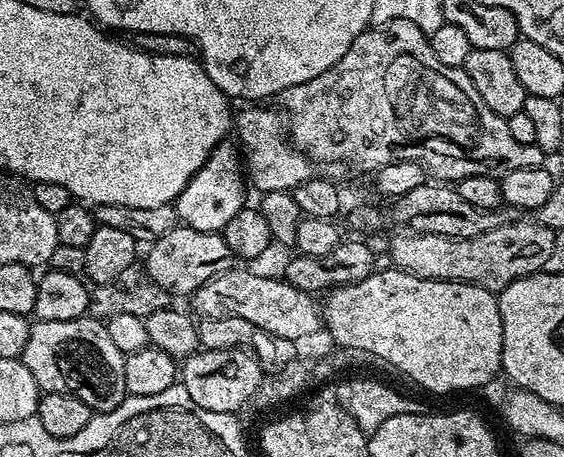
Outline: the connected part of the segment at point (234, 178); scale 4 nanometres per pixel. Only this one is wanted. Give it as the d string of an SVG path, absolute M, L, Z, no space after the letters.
M224 143L217 146L209 155L209 159L205 159L197 175L189 179L185 191L181 191L181 195L175 198L173 204L182 224L193 227L197 231L217 233L227 226L229 219L233 219L237 211L245 208L245 201L243 201L245 162L240 150L234 144L231 145Z

